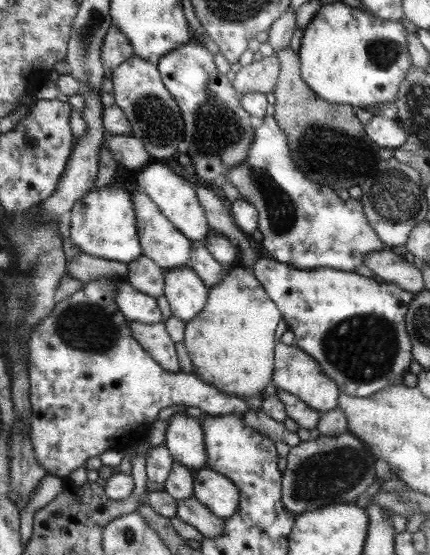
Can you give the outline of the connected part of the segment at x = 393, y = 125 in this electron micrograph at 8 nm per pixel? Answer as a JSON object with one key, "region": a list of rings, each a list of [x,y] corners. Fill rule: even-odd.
{"region":[[[376,114],[363,125],[366,134],[382,149],[398,149],[406,140],[406,132],[395,119]]]}

